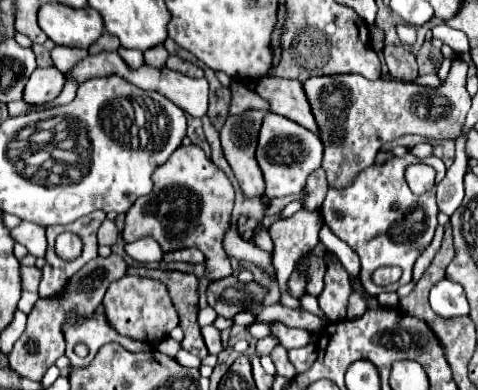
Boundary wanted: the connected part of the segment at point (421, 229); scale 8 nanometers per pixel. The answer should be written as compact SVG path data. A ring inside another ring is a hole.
M407 154L403 158L393 158L383 166L369 166L359 172L355 182L345 190L329 190L321 206L324 224L359 254L359 278L363 288L371 296L377 296L381 292L395 292L401 284L407 284L411 280L415 260L433 240L439 212L435 202L435 190L415 196L405 182L407 166L417 162L421 160ZM379 266L399 266L403 270L403 276L395 284L375 286L371 282L371 274Z

